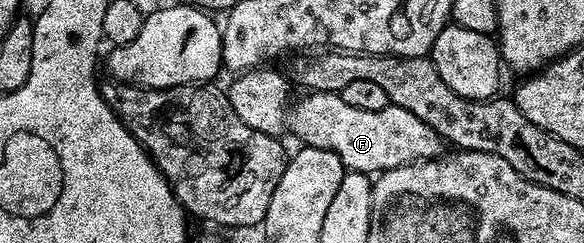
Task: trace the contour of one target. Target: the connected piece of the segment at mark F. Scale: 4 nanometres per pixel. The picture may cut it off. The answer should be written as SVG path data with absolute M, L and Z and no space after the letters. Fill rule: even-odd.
M308 92L299 102L292 104L289 109L289 129L300 137L304 146L321 147L325 151L333 151L337 159L341 159L344 170L353 173L378 175L393 167L411 165L415 161L429 161L444 152L445 142L442 137L429 127L429 123L421 123L417 115L405 111L405 107L387 105L381 111L360 111L357 107L349 107L345 99L338 93Z

